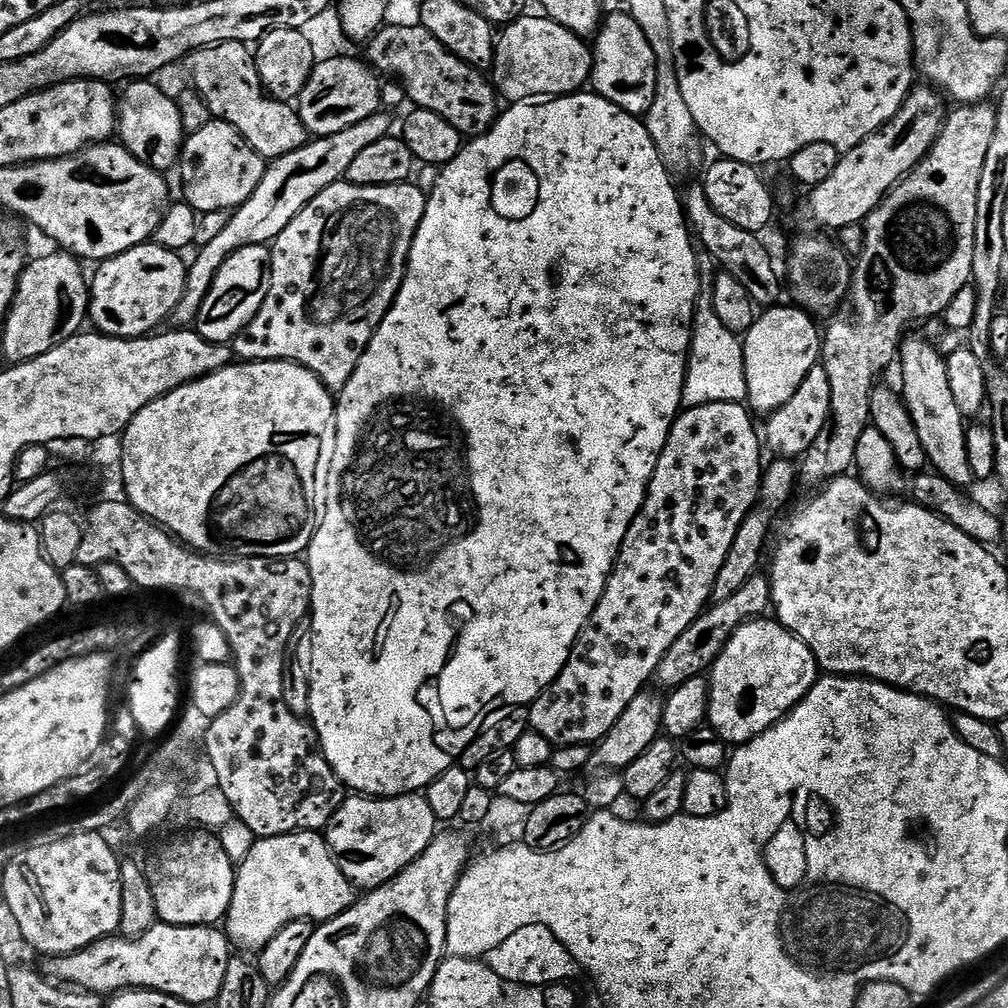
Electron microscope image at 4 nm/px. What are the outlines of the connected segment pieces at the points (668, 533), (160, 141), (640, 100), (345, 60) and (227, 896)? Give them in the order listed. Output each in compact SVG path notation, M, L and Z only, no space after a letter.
M714 402L706 406L697 408L684 408L680 415L676 417L674 426L668 435L666 446L658 458L658 466L652 475L652 481L648 483L648 493L644 499L644 505L640 508L640 513L634 518L630 530L620 547L620 556L616 559L616 566L612 569L612 576L608 580L606 590L594 610L594 614L588 620L588 625L580 633L576 644L572 648L570 658L566 666L558 674L558 678L543 694L533 700L528 708L528 727L531 731L542 734L556 748L566 746L578 746L579 744L595 745L622 718L622 710L634 702L634 698L642 691L645 691L647 680L651 681L656 674L656 667L662 662L666 650L682 638L685 630L698 619L700 613L709 607L712 600L714 582L718 578L718 570L722 570L722 562L730 554L730 546L734 546L734 538L742 526L742 522L750 515L752 509L757 507L760 499L760 485L764 478L765 461L760 461L760 444L762 448L762 436L758 431L758 424L754 421L753 413L744 404L731 404L730 402Z
M147 79L129 83L118 100L118 140L144 164L149 164L157 172L167 173L167 168L175 169L180 158L186 133L182 114L177 101L168 97L158 85Z
M627 11L616 12L613 16L605 15L595 33L595 40L590 84L596 95L614 102L614 106L632 116L647 116L650 102L654 102L656 59L654 50L650 50L650 42L646 42L646 34L642 34L642 26L638 26Z
M352 54L330 58L317 63L310 78L302 90L298 101L298 111L306 130L319 138L338 134L338 130L347 130L349 126L358 126L366 118L381 111L379 75L363 59L355 60Z
M194 830L173 842L147 869L154 894L156 915L165 924L178 926L216 926L228 914L234 894L237 865L223 849L219 835L208 830Z

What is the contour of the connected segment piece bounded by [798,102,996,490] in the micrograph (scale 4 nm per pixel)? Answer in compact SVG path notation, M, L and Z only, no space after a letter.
M981 102L979 104L962 104L953 107L947 113L944 127L940 129L938 138L932 143L932 149L920 161L919 166L909 172L891 192L885 196L884 201L869 214L867 220L862 225L864 231L864 249L860 252L860 261L855 261L852 269L852 286L850 289L850 301L852 300L852 312L856 315L856 324L836 324L829 332L825 331L822 336L822 367L826 370L826 378L830 378L830 414L822 434L814 441L814 446L802 458L802 463L798 468L798 480L801 485L809 484L812 490L819 489L832 480L853 471L855 460L855 450L858 447L858 440L862 432L868 428L872 418L870 402L872 401L872 389L877 387L876 375L883 368L893 367L897 359L900 345L905 339L904 327L907 324L923 322L932 317L939 317L950 306L954 294L958 290L969 287L972 278L972 267L974 266L974 221L978 219L978 182L982 182L982 165L986 163L986 153L990 150L990 141L994 139L994 126L996 125L996 109L991 103Z

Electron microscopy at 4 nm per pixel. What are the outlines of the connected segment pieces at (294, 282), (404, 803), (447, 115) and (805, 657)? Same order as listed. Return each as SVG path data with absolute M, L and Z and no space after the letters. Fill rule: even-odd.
M341 182L332 184L322 194L318 194L309 204L303 208L298 215L278 234L278 238L273 240L270 247L272 250L272 267L268 273L268 289L266 298L254 314L254 318L232 341L230 347L241 361L251 362L254 360L290 360L293 364L301 364L306 370L313 372L317 378L322 381L328 391L333 394L339 394L350 382L370 338L378 330L382 318L391 310L392 304L396 301L396 296L400 293L400 287L404 281L404 271L408 268L408 255L410 246L416 237L416 231L420 228L420 223L424 217L424 211L428 205L428 196L425 195L416 182L405 182L403 184L391 184L390 186L358 186Z
M424 794L379 798L349 795L340 803L340 809L330 818L326 829L328 848L336 857L342 874L360 890L390 883L403 868L409 868L421 856L436 835L438 821Z
M387 25L367 41L366 48L367 63L381 77L395 78L416 108L440 115L464 138L484 135L495 124L500 105L493 83L485 73L446 50L446 46L424 28Z
M775 619L748 620L728 639L722 654L710 669L707 723L729 745L748 744L761 736L767 728L773 728L779 720L783 720L816 685L817 679L818 665L806 642L783 628Z

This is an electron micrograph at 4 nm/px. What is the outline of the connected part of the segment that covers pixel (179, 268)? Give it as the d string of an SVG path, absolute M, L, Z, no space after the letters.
M155 242L139 244L109 260L99 261L95 265L96 273L90 276L88 293L88 320L91 327L101 336L117 336L123 340L135 340L137 336L155 333L163 320L167 321L172 312L182 302L182 294L186 291L188 264L185 257L178 252L166 250Z

